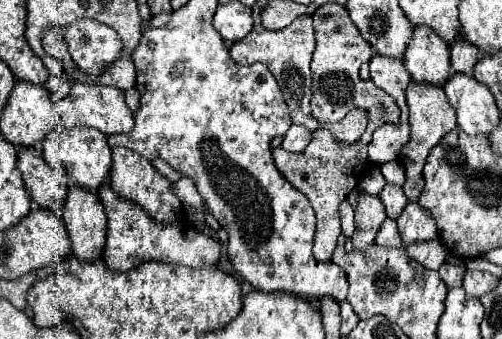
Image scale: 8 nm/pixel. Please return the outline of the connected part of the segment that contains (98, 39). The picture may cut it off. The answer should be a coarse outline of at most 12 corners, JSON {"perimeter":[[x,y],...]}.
{"perimeter":[[90,18],[66,26],[72,60],[100,74],[122,50],[116,32]]}

